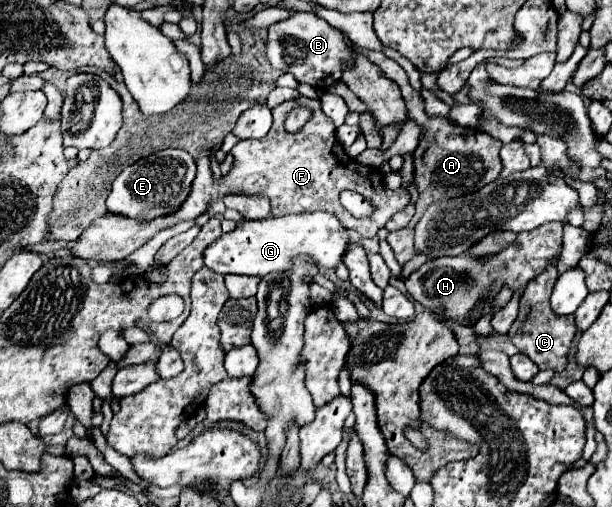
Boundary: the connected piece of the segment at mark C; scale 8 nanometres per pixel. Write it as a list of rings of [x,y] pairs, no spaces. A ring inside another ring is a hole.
[[[548,264],[544,268],[544,272],[540,272],[536,278],[532,278],[528,282],[528,286],[526,286],[522,298],[520,298],[518,318],[510,326],[508,338],[540,370],[552,368],[556,372],[562,372],[568,364],[568,352],[570,352],[570,346],[572,346],[572,340],[574,340],[574,334],[576,334],[576,322],[574,322],[574,314],[558,316],[550,308],[550,294],[552,294],[552,286],[554,286],[556,278],[558,278],[558,266]]]

